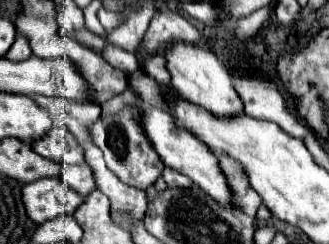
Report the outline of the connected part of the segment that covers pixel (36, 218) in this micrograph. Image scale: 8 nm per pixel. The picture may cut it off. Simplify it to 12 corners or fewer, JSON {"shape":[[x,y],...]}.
{"shape":[[61,178],[23,186],[21,202],[35,224],[73,214],[83,196]]}

